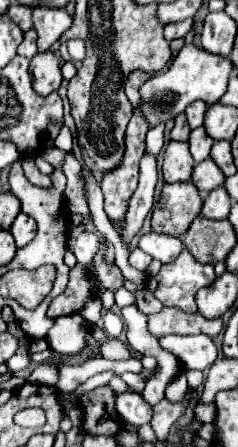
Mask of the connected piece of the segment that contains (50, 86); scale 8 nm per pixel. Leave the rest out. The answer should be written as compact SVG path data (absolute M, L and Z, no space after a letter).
M39 52L31 60L29 68L33 76L33 90L37 94L51 94L59 88L63 76L61 76L61 64L55 58L53 52Z

